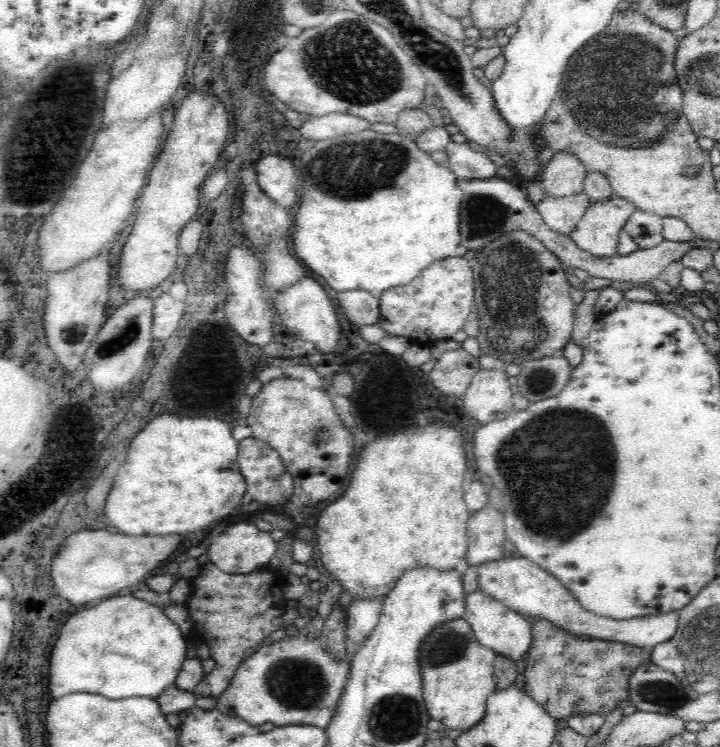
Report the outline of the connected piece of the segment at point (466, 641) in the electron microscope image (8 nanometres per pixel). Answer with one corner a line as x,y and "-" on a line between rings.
463,618
449,620
436,626
418,650
418,665
422,675
423,698
431,720
456,731
473,728
485,716
486,702
494,694
497,681
494,672
494,650
482,646
469,622

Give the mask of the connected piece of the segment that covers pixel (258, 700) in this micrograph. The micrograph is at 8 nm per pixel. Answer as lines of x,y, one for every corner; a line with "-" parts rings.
302,631
294,638
282,634
278,641
268,646
261,645
253,655
240,663
228,688
217,698
216,709
227,716
238,716
254,726
270,723
276,727
306,725
325,729
334,718
336,705
342,698
342,690
350,672
350,661
351,658
345,652
342,658
333,658
326,652
319,634

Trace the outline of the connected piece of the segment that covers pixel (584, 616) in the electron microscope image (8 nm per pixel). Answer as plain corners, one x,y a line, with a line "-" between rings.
505,555
494,562
484,562
476,566
476,573
479,589
504,606
532,618
546,619
577,637
599,638
651,649
661,642
669,641
679,625
676,611
622,620
598,616
582,607
576,597
572,597
572,593
552,574
542,569
542,566
524,557

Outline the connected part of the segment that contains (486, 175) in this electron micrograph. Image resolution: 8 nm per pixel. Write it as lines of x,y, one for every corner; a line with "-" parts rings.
450,141
445,150
448,165
456,178
488,180
496,176
499,167
484,153
472,150
465,142

